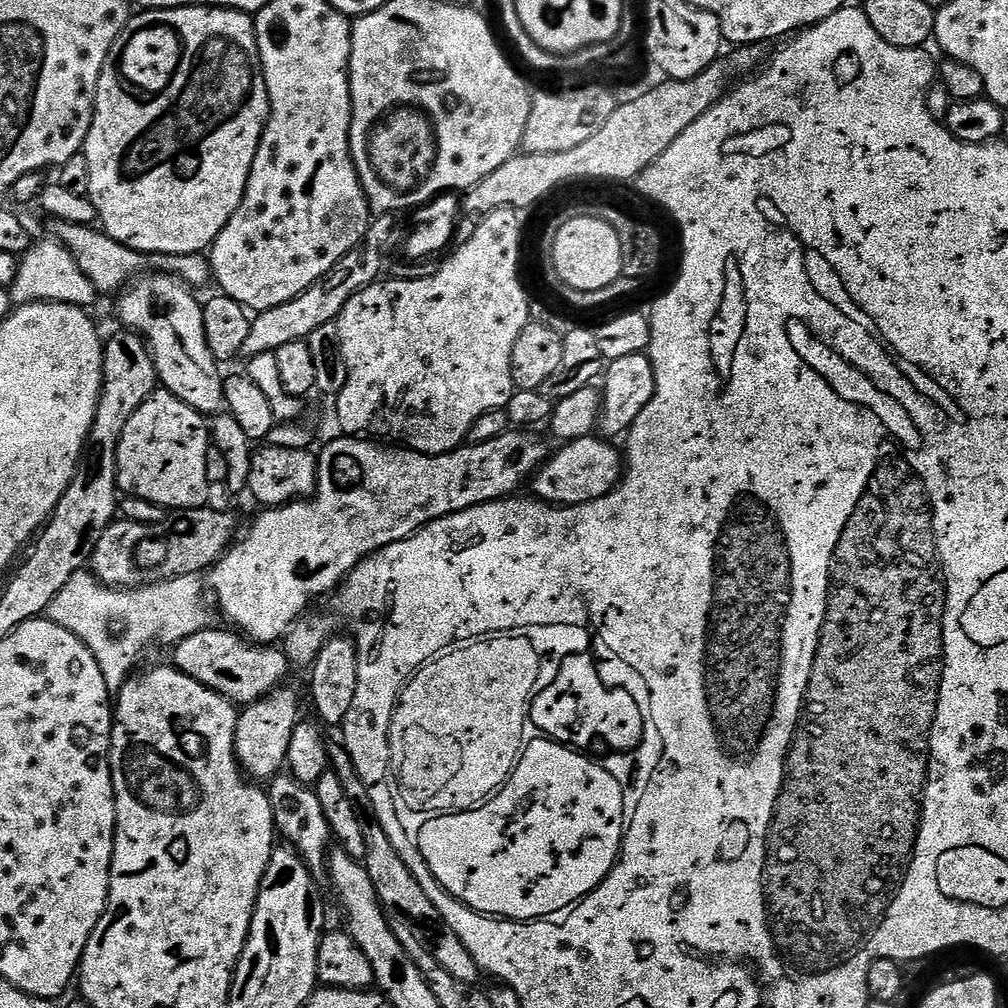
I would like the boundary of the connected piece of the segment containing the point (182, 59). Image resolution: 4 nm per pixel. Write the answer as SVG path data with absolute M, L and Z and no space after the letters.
M161 8L140 10L129 19L120 31L110 54L104 63L96 87L96 109L88 137L84 139L82 154L90 166L90 190L88 199L96 211L96 219L105 236L114 238L122 246L133 248L153 256L195 256L204 254L222 234L230 218L238 210L258 154L264 123L268 121L268 91L264 71L260 69L260 51L256 41L256 21L247 12L235 12L233 8Z

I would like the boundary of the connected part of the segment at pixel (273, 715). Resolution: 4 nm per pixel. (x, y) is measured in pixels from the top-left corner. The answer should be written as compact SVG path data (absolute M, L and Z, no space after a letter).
M281 686L258 702L247 705L236 717L236 760L253 781L267 782L285 767L290 750L290 734L301 719L300 696L289 686Z

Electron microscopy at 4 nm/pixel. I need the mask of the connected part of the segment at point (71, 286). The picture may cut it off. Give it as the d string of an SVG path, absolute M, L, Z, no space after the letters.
M55 238L33 243L32 247L19 257L20 269L10 289L13 305L22 304L72 304L75 308L87 309L98 299L96 287L82 274L78 262L68 248Z

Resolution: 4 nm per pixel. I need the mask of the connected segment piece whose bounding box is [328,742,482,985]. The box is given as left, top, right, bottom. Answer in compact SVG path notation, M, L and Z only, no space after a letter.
M329 743L328 763L331 771L338 774L338 782L342 782L342 790L346 790L346 798L350 798L350 806L354 806L358 826L362 826L364 831L366 854L362 863L370 874L370 882L374 882L374 890L380 899L380 907L393 917L396 915L412 931L413 938L432 955L431 963L442 966L442 970L446 970L446 974L450 974L450 978L454 978L460 984L479 985L482 973L474 962L470 950L466 950L464 940L458 938L458 934L454 934L454 930L450 930L440 909L434 906L434 902L430 902L426 890L422 890L422 886L418 886L418 878L414 878L414 874L410 874L410 866L406 866L406 862L402 862L398 850L394 850L394 842L390 842L386 830L380 828L380 822L376 819L375 810L372 809L366 786L354 766L350 754L344 749L343 743Z

